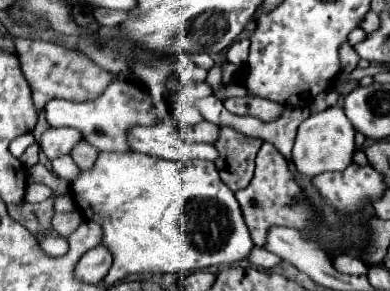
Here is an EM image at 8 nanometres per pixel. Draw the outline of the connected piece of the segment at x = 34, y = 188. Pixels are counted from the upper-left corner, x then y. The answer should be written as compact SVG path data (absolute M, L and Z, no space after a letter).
M29 183L27 193L25 193L25 201L29 201L29 203L41 203L41 201L49 199L51 195L53 195L53 191L51 191L47 185L41 185L41 183Z

